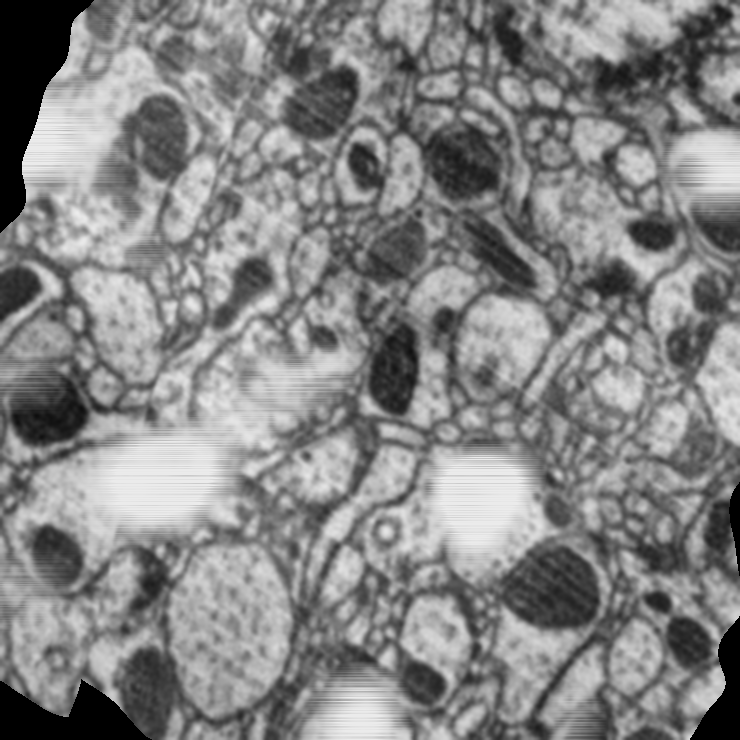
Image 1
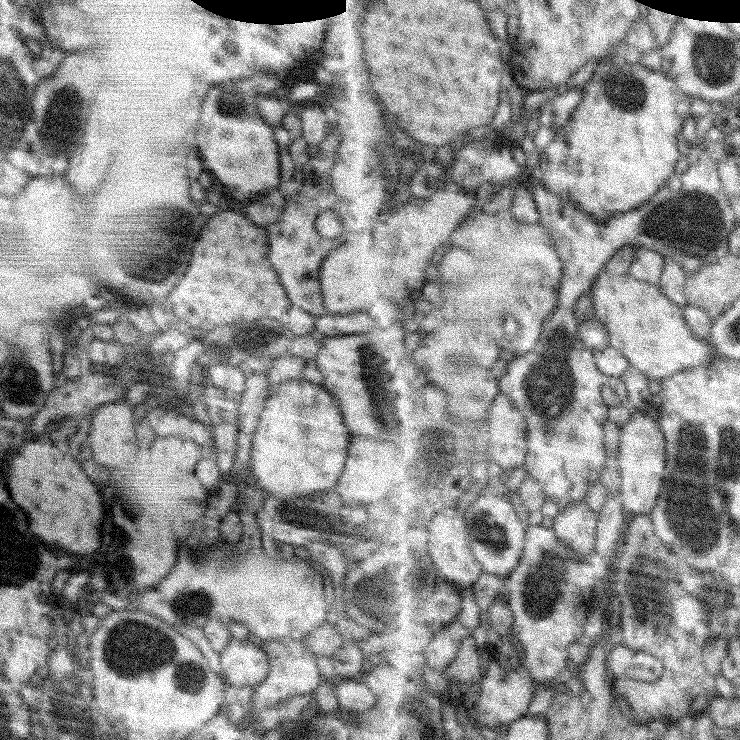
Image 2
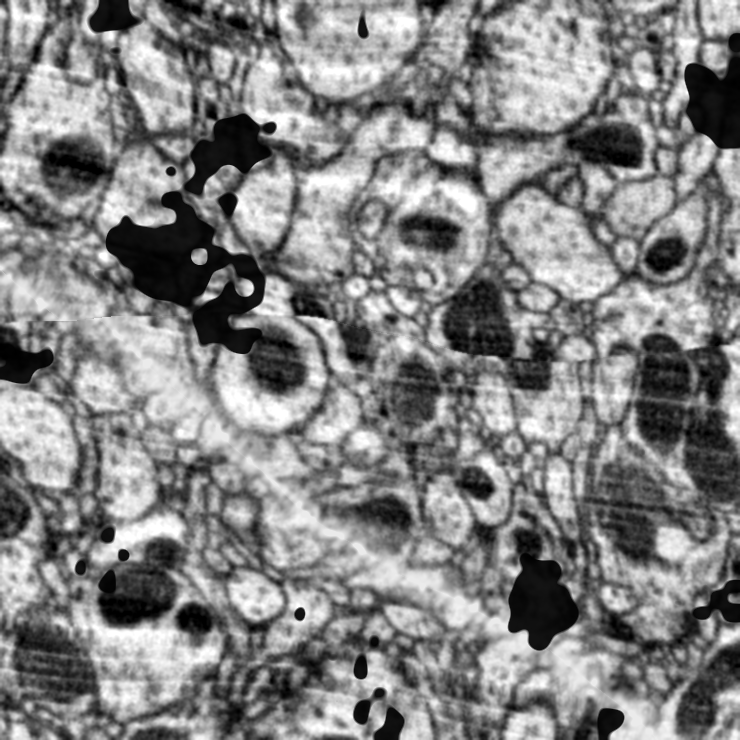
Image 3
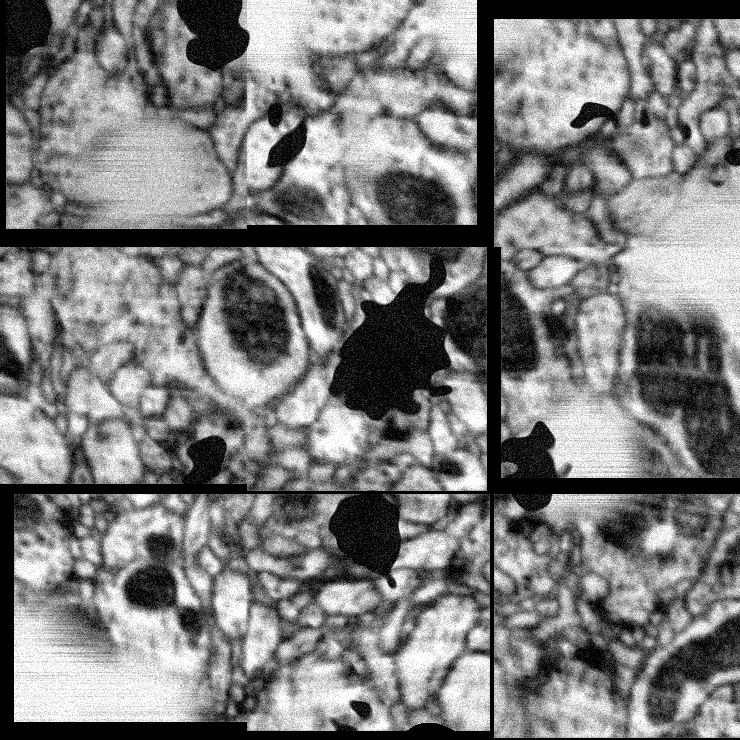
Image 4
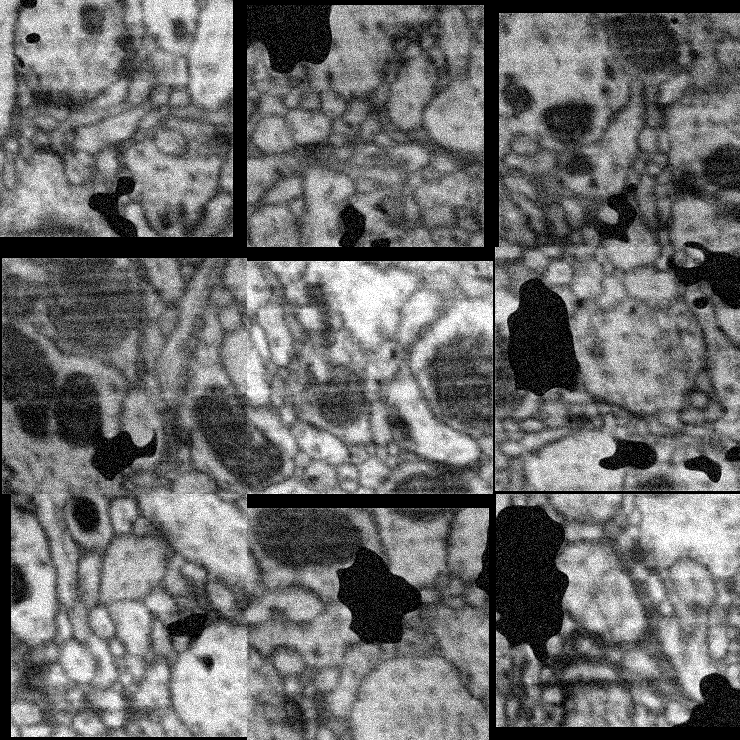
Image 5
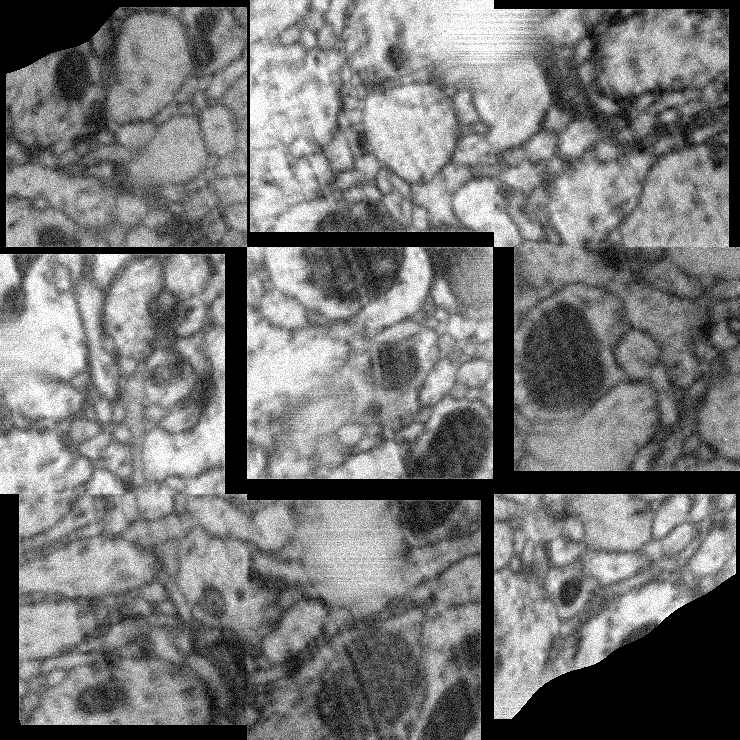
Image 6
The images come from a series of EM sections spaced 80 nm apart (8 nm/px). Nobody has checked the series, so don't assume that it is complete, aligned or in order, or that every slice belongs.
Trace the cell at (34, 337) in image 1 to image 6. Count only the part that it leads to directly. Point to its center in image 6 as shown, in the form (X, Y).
(611, 520)

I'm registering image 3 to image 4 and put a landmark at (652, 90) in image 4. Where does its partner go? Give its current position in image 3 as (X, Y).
(634, 83)

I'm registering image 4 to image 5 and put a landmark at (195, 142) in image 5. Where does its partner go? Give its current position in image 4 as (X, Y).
(478, 575)

